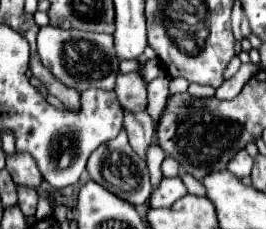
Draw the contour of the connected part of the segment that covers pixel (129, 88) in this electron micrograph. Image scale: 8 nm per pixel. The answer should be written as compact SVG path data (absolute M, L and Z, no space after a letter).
M121 73L117 77L115 93L125 111L137 113L147 109L147 81L143 81L139 73L127 73L127 75Z

